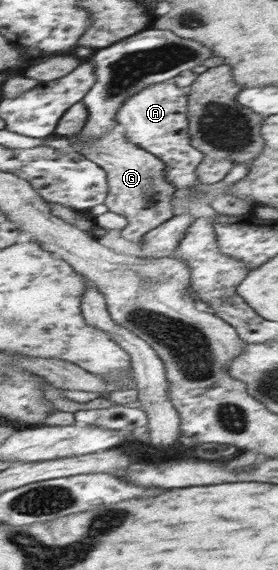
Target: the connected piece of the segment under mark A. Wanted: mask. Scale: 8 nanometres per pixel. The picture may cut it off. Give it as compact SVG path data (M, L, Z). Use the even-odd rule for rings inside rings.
M166 81L161 84L152 84L129 97L120 106L117 121L132 143L142 146L167 163L167 180L177 187L176 192L190 187L194 191L203 193L237 183L248 173L246 164L240 163L240 167L232 167L232 175L226 175L224 183L202 184L197 178L197 167L205 155L191 144L188 108L187 89L178 87L174 81Z

